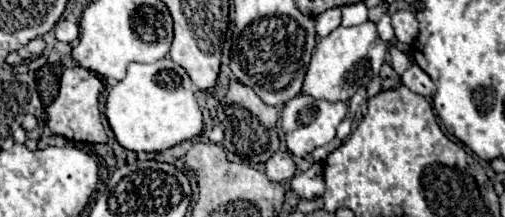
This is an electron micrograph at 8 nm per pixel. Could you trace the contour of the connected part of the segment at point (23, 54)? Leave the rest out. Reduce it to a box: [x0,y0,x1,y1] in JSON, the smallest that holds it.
[18,38,46,60]

